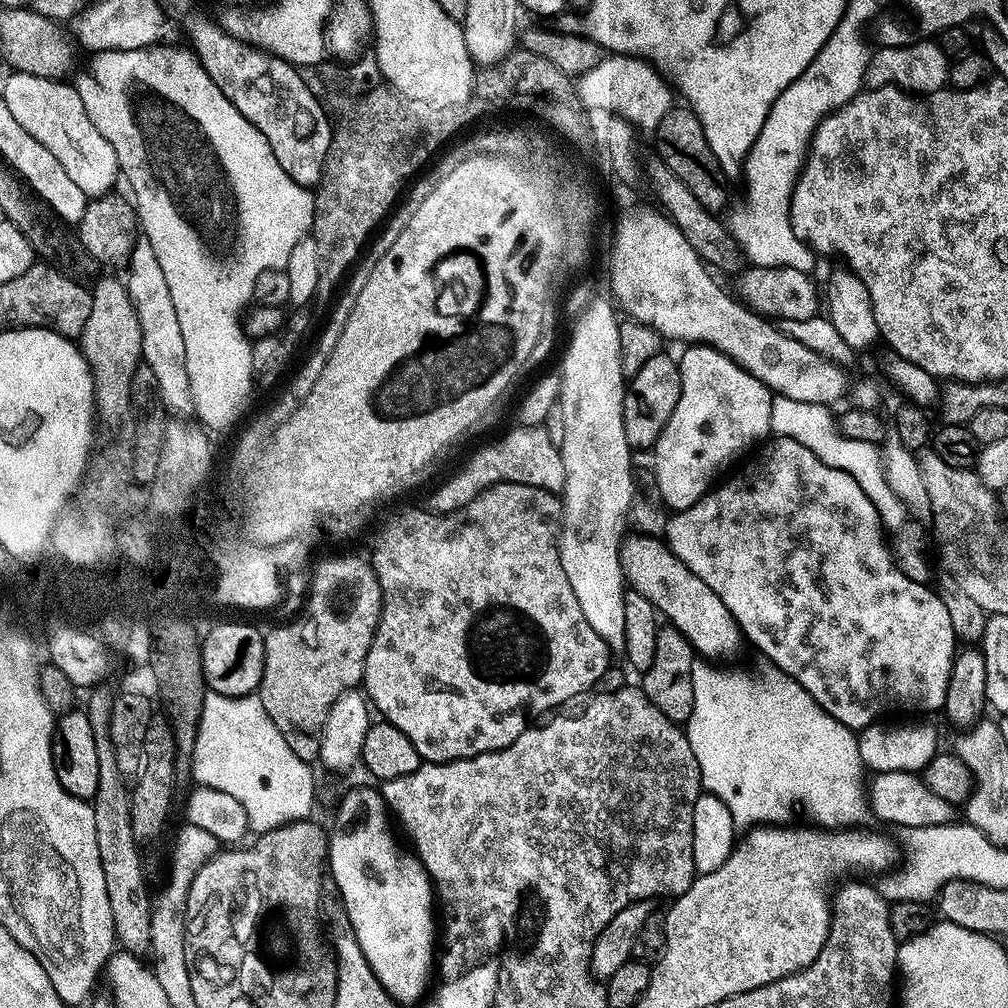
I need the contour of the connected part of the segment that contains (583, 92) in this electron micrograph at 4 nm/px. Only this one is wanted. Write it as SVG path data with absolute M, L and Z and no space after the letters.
M611 53L601 57L596 65L578 80L578 100L585 109L594 108L601 113L615 113L636 127L639 131L655 131L655 128L672 107L672 91L669 81L663 76L653 63L643 57L636 57L627 53Z

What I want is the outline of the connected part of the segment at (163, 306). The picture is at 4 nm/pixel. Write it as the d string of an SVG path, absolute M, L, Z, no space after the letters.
M143 234L133 239L131 254L126 262L128 276L124 278L129 300L135 308L141 332L141 359L150 366L158 382L160 402L165 411L178 418L195 415L193 391L189 386L189 375L185 370L185 346L182 341L181 327L170 299L169 287L163 277L162 268L154 256L152 244Z

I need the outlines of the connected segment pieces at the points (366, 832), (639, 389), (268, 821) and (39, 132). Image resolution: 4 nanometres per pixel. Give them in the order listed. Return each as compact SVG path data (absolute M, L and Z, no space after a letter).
M375 787L373 788L352 788L340 800L340 805L336 808L336 821L330 827L330 835L328 838L328 855L326 864L332 867L332 880L336 883L336 888L340 891L339 903L342 905L344 914L348 918L349 924L352 925L358 946L362 950L362 954L366 958L366 962L370 966L370 970L374 970L374 974L378 978L378 982L392 995L392 999L397 1005L412 1004L424 992L424 987L428 984L428 971L434 968L434 952L432 956L432 943L438 940L438 924L432 921L432 912L434 916L434 889L431 880L428 879L428 872L415 855L400 852L400 848L396 845L396 840L392 837L392 828L388 825L388 816L390 820L390 809L384 803L384 797L380 795Z
M667 354L650 358L650 362L646 362L646 366L642 366L642 370L638 370L638 374L627 381L624 393L624 425L628 447L633 450L655 449L666 422L670 422L670 414L674 414L674 406L678 406L682 368L673 357L672 360Z
M208 690L202 702L200 725L197 726L197 740L194 742L192 779L197 785L214 790L222 790L230 794L230 798L238 798L242 802L242 810L246 812L248 827L253 833L269 832L291 820L302 820L313 815L312 794L316 790L312 782L310 764L298 758L290 750L286 741L278 732L278 727L266 714L259 695L223 696Z
M13 71L12 76L4 80L2 98L6 106L10 106L10 114L18 118L18 122L30 135L38 138L58 162L62 162L62 170L70 174L78 187L88 198L103 196L108 188L118 180L118 165L114 146L98 134L94 122L90 122L90 114L86 114L84 97L77 92L71 83L59 80L38 78L34 74Z

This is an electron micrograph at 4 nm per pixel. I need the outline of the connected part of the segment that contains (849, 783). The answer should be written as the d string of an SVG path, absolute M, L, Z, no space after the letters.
M696 662L692 666L692 689L694 690L694 706L690 718L686 722L686 731L690 750L694 750L694 758L698 758L700 767L700 782L705 793L714 795L726 804L735 827L747 830L757 826L784 826L789 823L792 811L799 806L809 816L813 825L825 830L839 830L860 826L864 819L869 819L870 805L866 799L866 784L864 775L866 769L860 757L860 741L853 729L842 726L838 718L826 714L818 702L798 681L790 679L779 670L771 670L765 676L751 676L748 672L727 672L727 667L713 666L708 662Z

